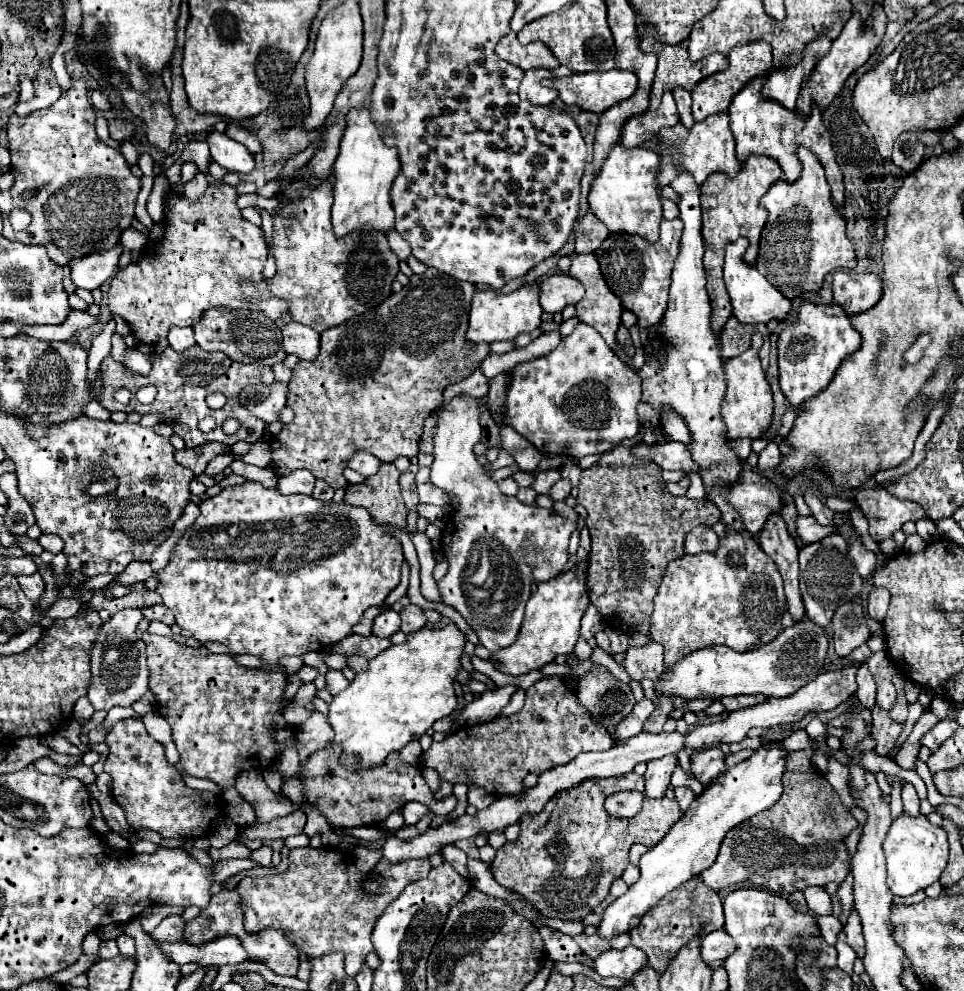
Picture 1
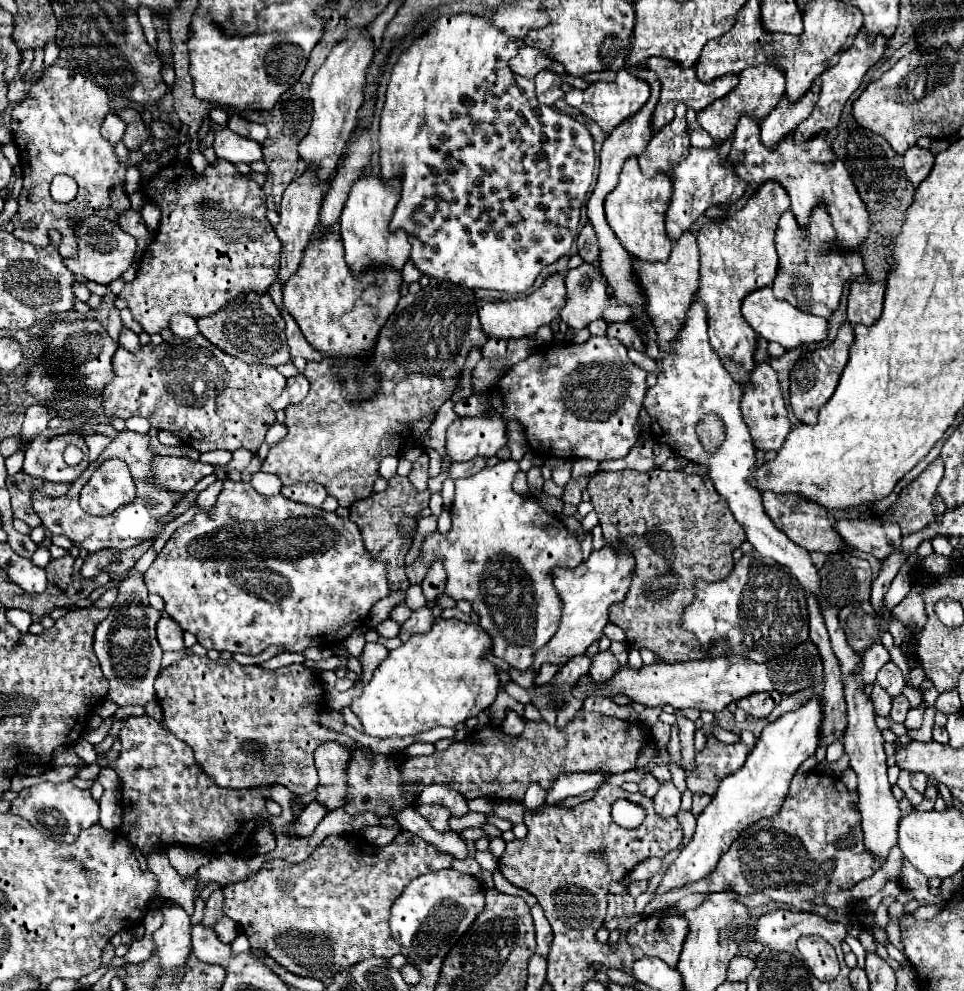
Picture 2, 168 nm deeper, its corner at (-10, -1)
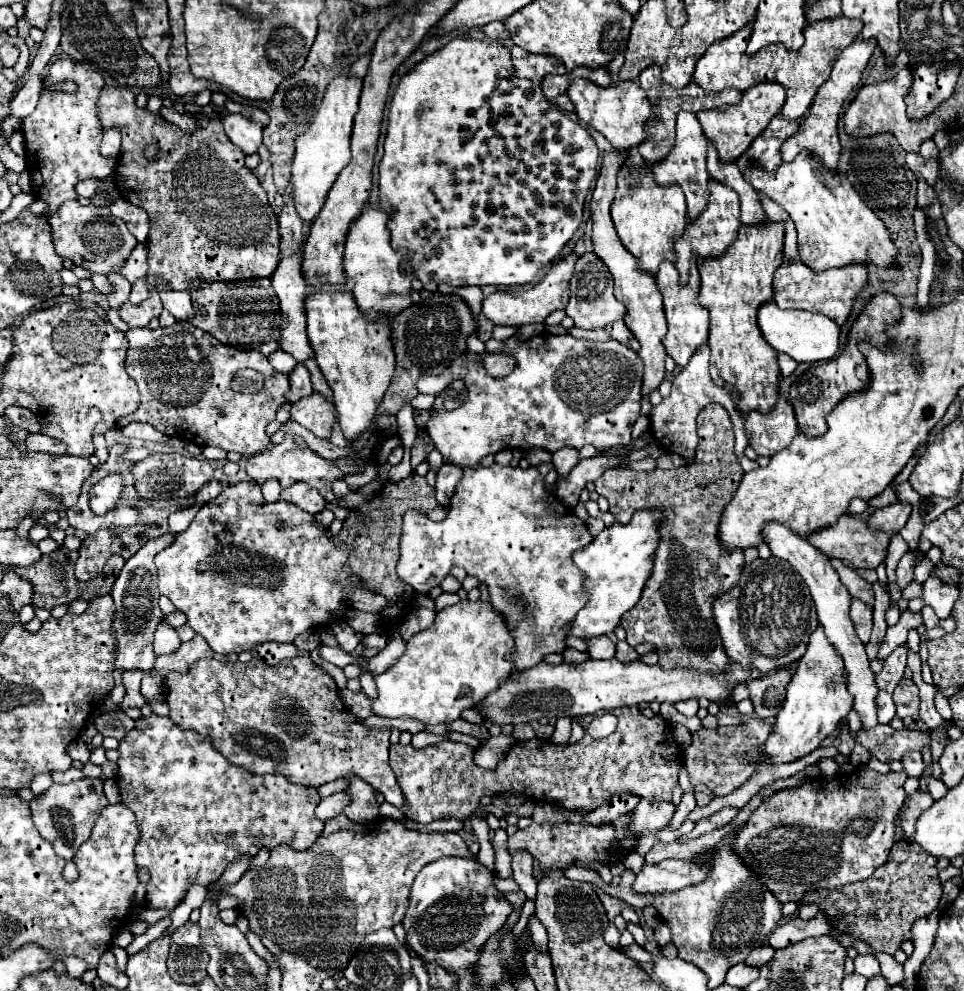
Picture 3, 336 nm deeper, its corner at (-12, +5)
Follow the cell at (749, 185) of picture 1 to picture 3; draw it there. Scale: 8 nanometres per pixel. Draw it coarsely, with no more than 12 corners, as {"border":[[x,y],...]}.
{"border":[[784,223],[740,225],[700,261],[712,381],[770,411],[780,369],[756,327]]}

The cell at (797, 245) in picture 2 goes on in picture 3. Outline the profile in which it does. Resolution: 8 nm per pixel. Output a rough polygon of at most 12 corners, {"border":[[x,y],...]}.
{"border":[[800,259],[774,273],[782,309],[842,325],[866,283],[862,263],[816,273]]}

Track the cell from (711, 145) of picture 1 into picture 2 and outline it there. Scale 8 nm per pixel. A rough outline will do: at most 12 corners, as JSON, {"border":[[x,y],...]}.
{"border":[[690,147],[666,213],[672,243],[710,207],[744,195],[714,149]]}

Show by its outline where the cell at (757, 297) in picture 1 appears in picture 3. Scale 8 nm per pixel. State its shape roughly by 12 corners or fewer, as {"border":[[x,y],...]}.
{"border":[[758,309],[764,339],[798,363],[828,361],[840,329],[810,311]]}

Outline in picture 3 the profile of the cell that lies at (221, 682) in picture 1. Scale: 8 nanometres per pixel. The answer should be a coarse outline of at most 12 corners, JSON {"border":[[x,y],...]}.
{"border":[[306,651],[168,673],[170,717],[252,775],[354,773],[404,813],[390,729]]}

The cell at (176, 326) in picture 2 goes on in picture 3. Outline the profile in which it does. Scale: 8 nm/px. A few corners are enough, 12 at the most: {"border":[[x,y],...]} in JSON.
{"border":[[162,287],[166,311],[178,321],[190,321],[194,307],[188,295]]}

